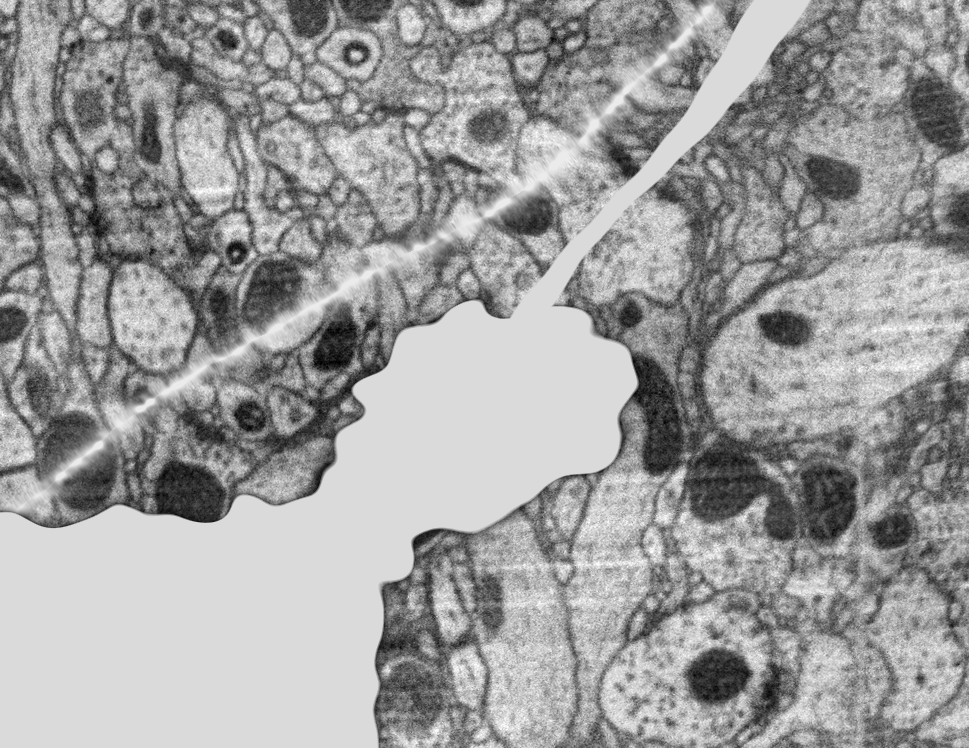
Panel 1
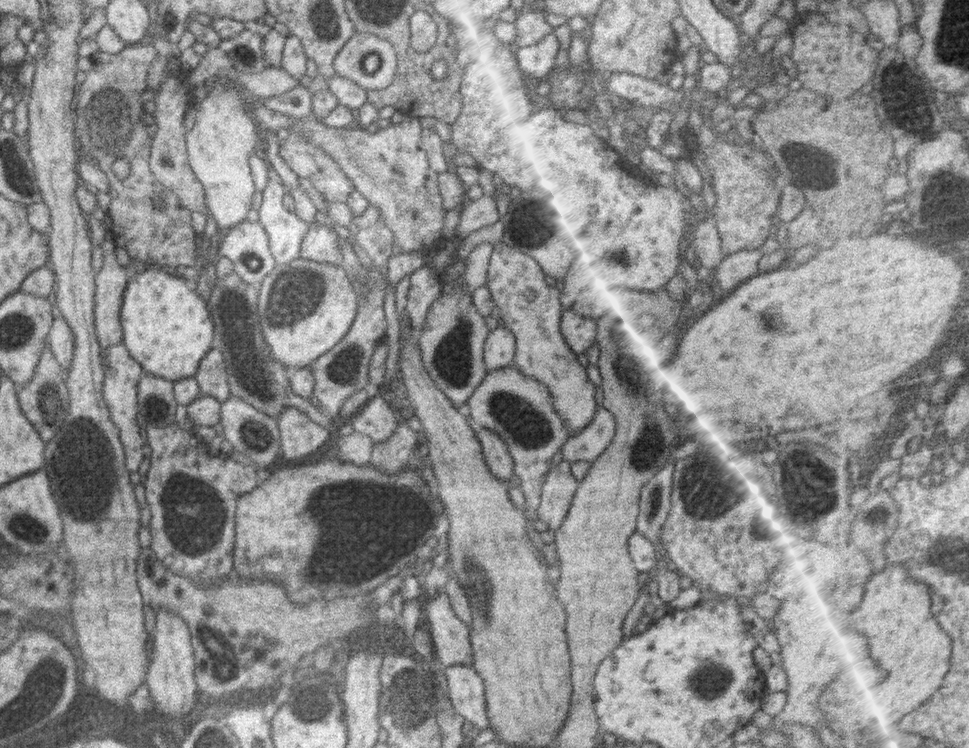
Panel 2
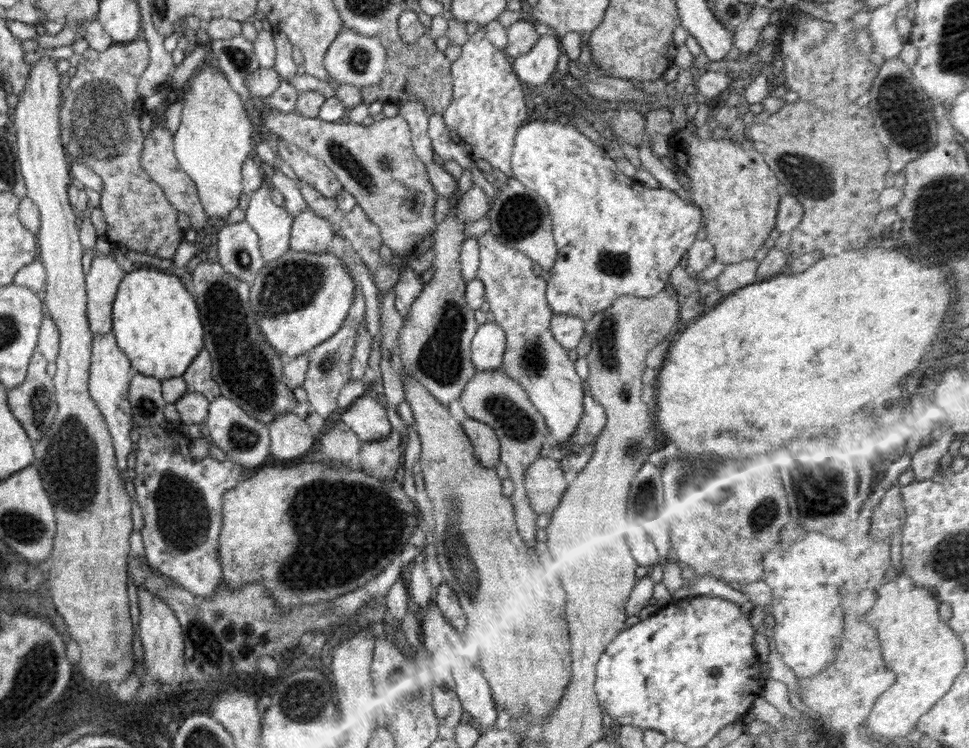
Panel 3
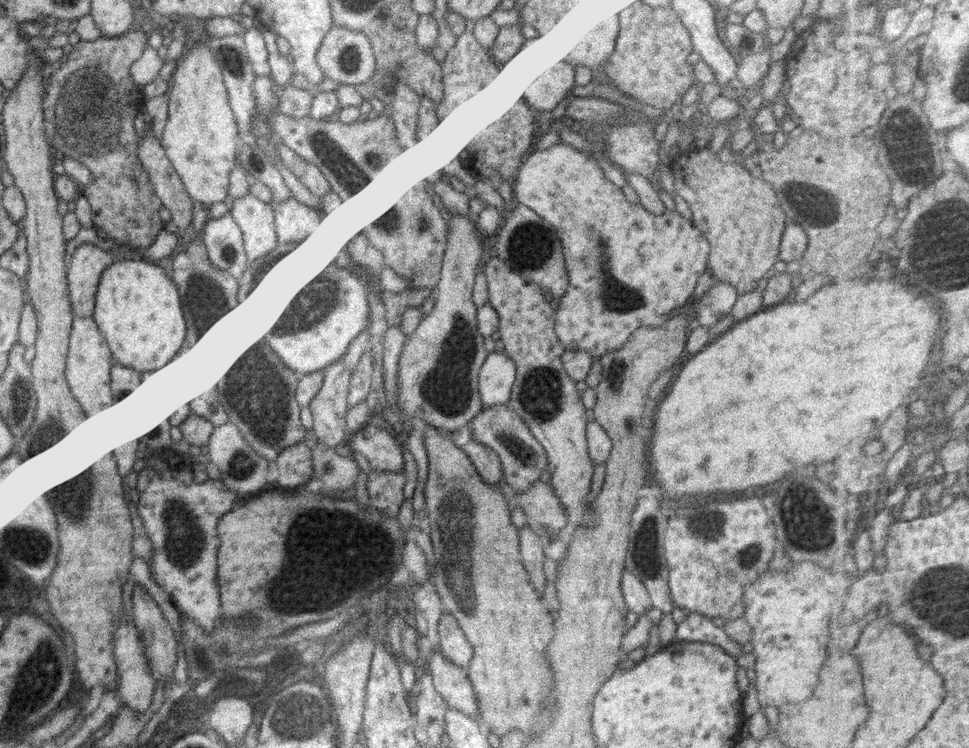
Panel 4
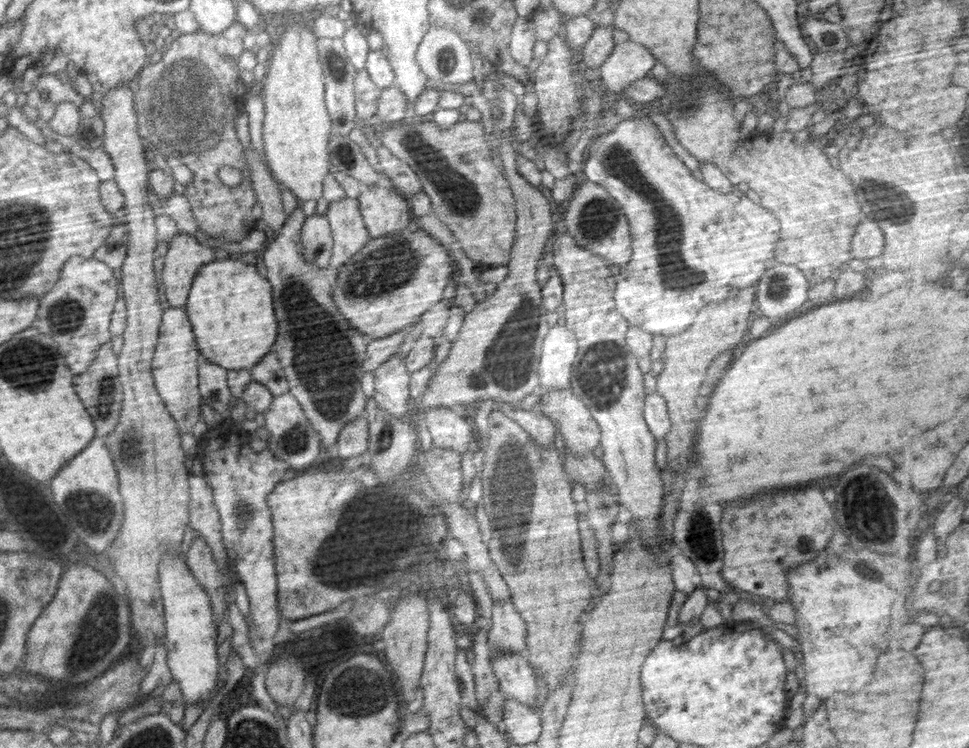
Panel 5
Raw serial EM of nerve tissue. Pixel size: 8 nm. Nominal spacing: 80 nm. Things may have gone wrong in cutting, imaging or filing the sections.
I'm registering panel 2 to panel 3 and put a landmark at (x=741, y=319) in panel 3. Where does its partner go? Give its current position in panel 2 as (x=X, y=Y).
(x=743, y=310)

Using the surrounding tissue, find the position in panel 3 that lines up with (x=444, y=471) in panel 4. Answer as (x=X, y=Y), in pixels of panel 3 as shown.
(x=437, y=442)

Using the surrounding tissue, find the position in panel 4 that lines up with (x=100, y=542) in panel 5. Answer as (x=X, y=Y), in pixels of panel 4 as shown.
(x=41, y=579)

